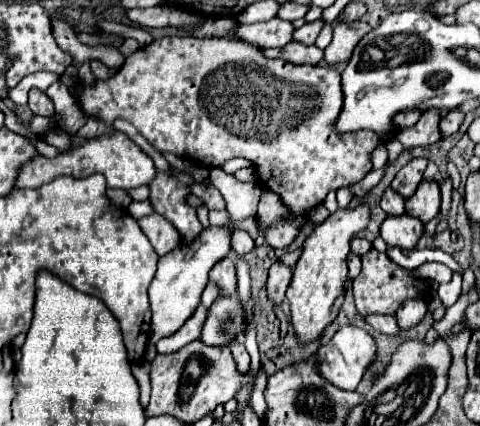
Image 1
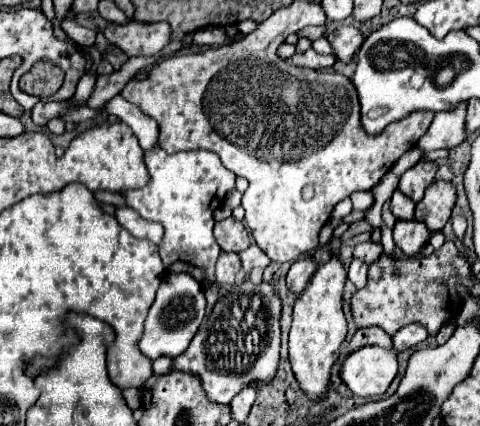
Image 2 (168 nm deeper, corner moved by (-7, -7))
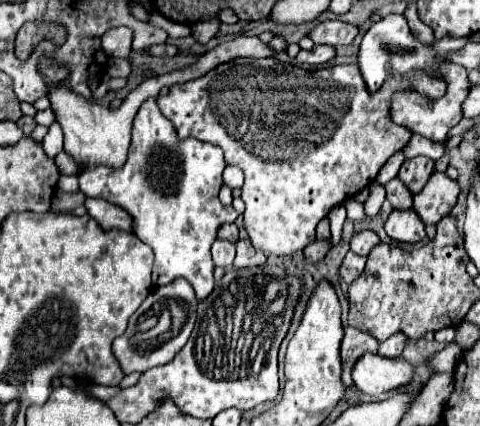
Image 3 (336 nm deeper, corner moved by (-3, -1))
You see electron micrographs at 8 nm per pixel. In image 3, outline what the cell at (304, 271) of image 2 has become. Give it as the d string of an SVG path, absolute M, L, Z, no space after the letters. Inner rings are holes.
M314 240L312 244L308 244L306 248L304 248L304 256L310 260L310 262L318 262L318 260L322 260L326 254L328 254L328 250L330 250L332 246L330 246L330 242L328 240Z

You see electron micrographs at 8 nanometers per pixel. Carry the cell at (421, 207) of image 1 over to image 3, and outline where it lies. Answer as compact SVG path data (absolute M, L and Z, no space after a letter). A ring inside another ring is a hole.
M434 172L428 184L414 196L414 212L424 224L438 224L454 208L458 194L460 186L456 180L444 172Z

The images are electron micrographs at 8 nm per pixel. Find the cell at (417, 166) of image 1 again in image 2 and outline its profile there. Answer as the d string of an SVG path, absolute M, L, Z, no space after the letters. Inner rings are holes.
M418 162L414 168L404 172L400 176L400 186L398 190L408 196L414 202L420 202L424 196L424 190L434 182L434 174L438 170L436 162Z

